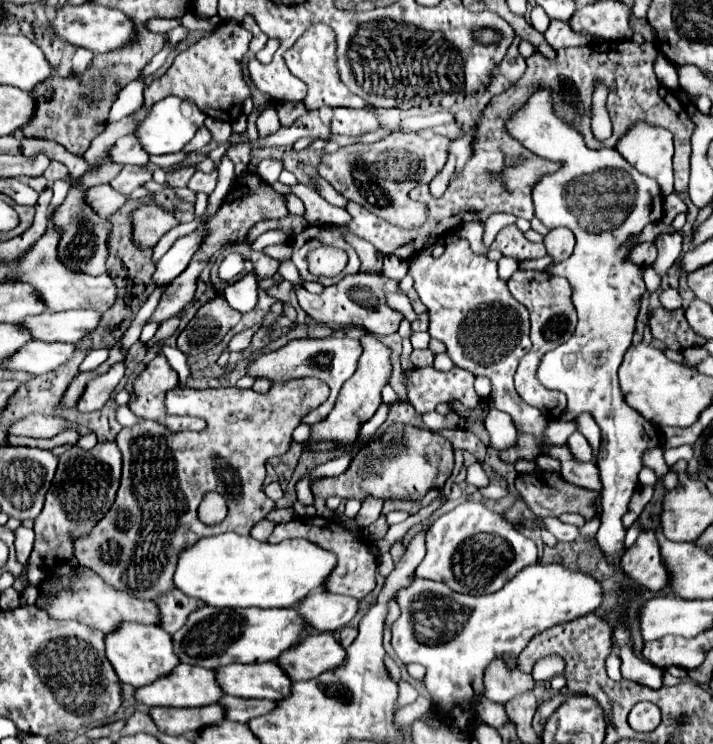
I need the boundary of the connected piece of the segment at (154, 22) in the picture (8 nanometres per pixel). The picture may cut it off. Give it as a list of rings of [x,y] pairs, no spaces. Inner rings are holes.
[[[152,18],[146,22],[145,27],[155,33],[165,34],[168,30],[181,24],[181,21],[177,18],[166,19],[166,18]]]

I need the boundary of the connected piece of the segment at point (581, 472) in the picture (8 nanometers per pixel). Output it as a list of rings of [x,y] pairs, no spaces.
[[[544,446],[544,454],[552,456],[552,458],[558,458],[562,462],[562,478],[580,486],[580,488],[586,488],[586,490],[594,490],[594,492],[600,492],[602,490],[602,482],[600,482],[600,476],[598,476],[598,466],[594,462],[586,462],[586,464],[580,464],[572,458],[568,446],[560,446],[560,448],[552,448],[552,446]]]

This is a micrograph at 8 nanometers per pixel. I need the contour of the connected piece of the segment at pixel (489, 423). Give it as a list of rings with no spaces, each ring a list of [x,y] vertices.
[[[492,408],[484,420],[486,428],[490,430],[490,444],[496,450],[504,450],[510,448],[510,444],[514,444],[516,438],[516,426],[512,422],[512,418],[502,412]]]

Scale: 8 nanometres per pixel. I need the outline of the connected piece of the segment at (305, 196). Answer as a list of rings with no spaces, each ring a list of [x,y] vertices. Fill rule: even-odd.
[[[280,182],[272,184],[274,190],[278,190],[280,194],[286,192],[294,192],[302,202],[304,202],[304,218],[308,224],[346,224],[350,220],[350,214],[344,208],[332,206],[328,204],[310,184],[298,184],[298,186],[282,186]]]

